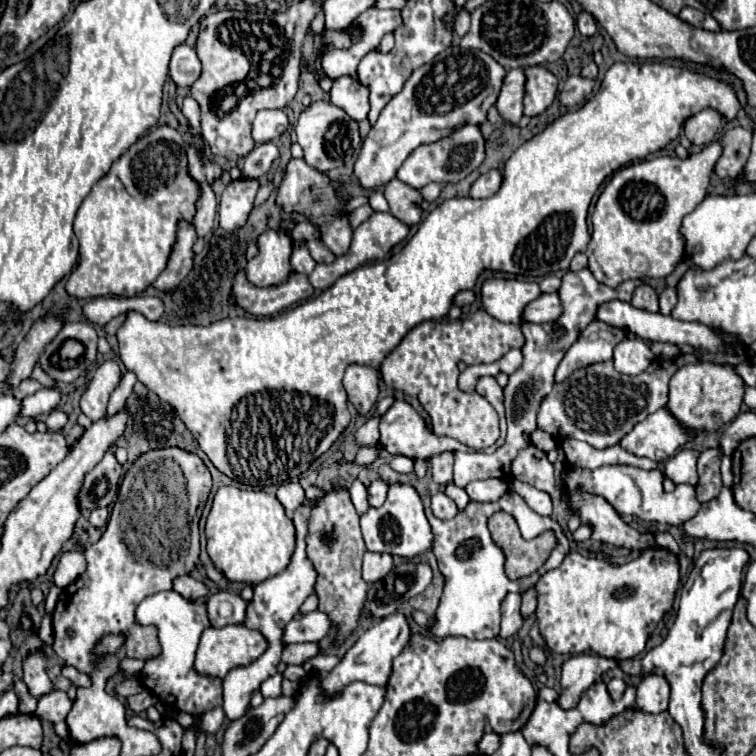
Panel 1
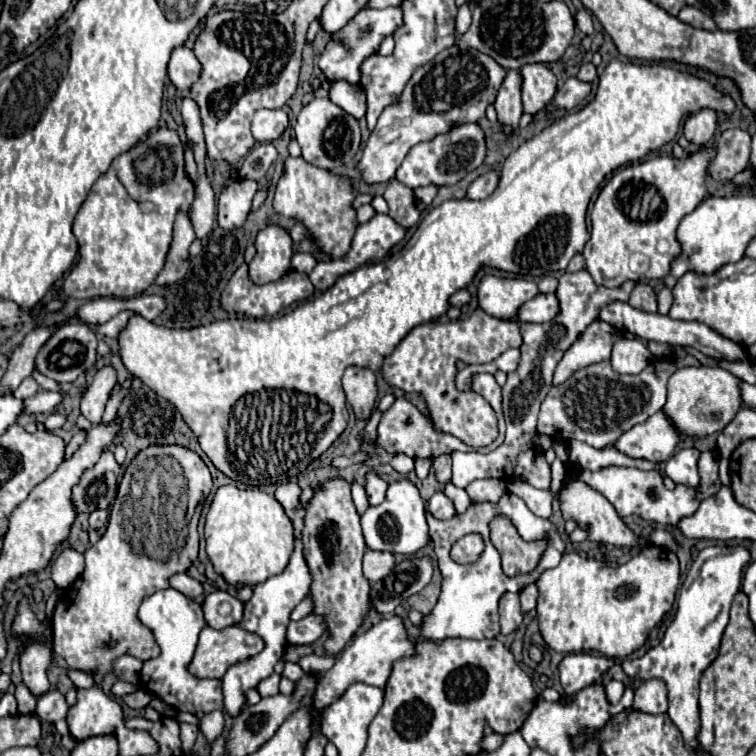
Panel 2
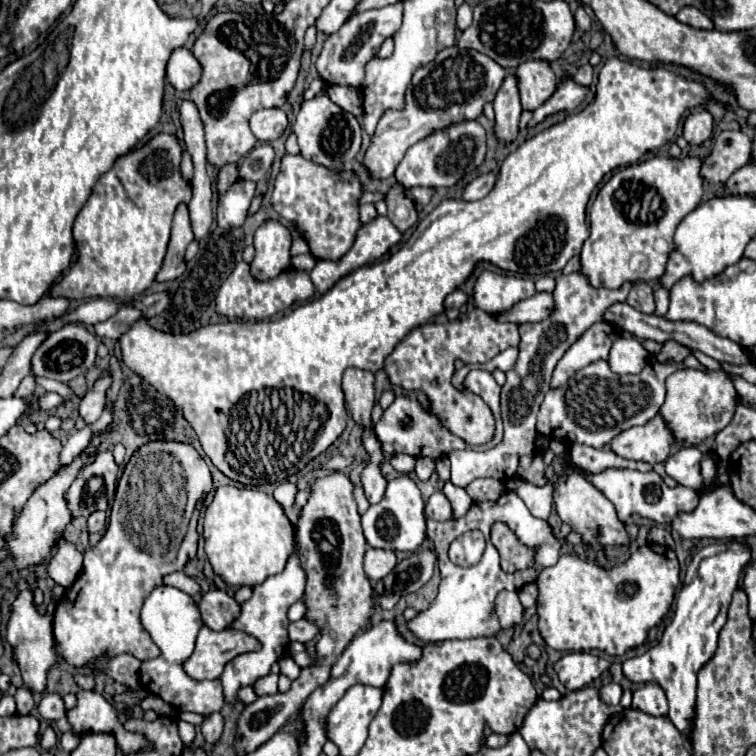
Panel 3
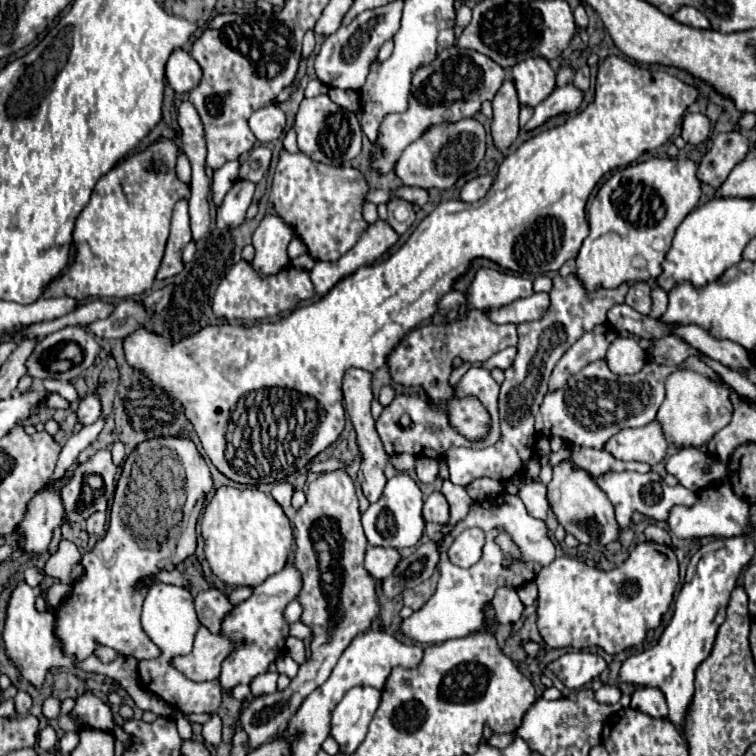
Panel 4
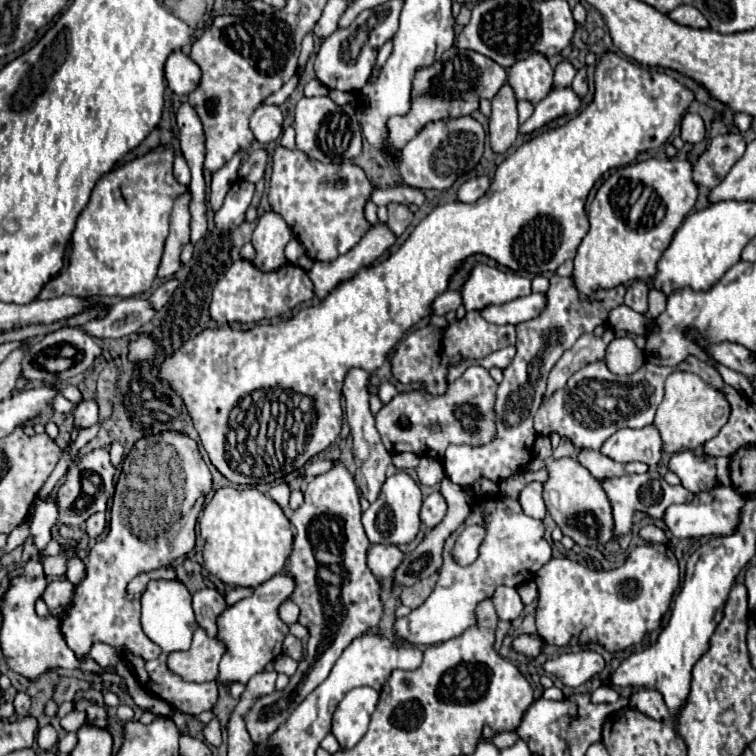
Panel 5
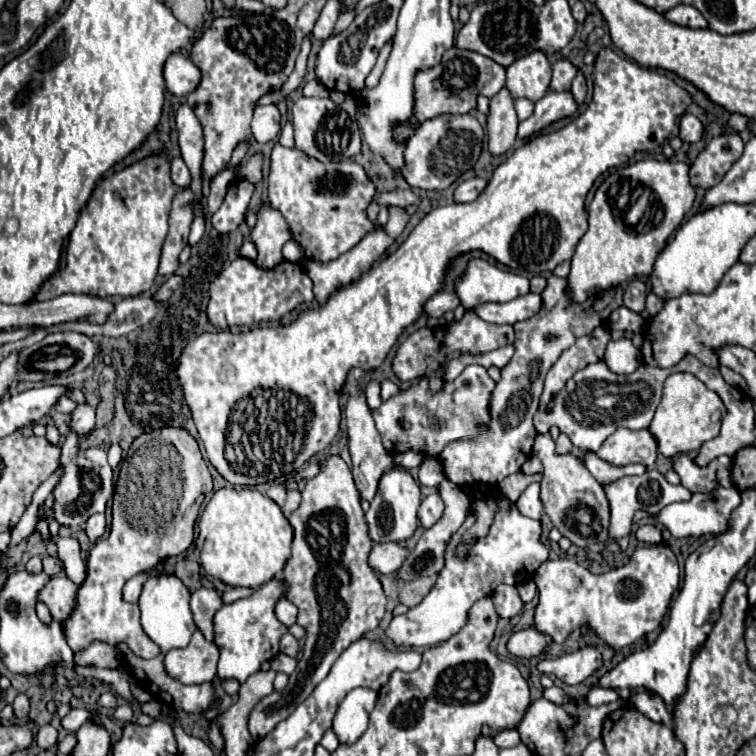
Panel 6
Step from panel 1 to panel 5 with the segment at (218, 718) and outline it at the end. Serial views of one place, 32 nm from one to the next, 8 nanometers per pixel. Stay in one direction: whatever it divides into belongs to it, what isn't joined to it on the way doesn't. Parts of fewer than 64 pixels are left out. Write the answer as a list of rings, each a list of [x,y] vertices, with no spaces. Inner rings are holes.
[[[214,718],[212,722],[206,724],[206,728],[204,728],[204,738],[206,738],[206,742],[208,742],[210,746],[214,746],[214,748],[218,748],[218,746],[222,744],[222,730],[220,730],[218,718]]]

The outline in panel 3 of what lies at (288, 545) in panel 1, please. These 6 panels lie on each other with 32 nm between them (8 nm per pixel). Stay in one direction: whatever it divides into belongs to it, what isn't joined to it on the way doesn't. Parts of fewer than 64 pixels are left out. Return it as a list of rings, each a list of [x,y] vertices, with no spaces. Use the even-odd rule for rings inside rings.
[[[234,485],[220,486],[214,494],[212,504],[204,514],[204,550],[208,562],[216,576],[220,576],[230,586],[256,586],[262,584],[268,576],[274,576],[284,570],[286,560],[294,552],[294,528],[286,518],[280,504],[276,504],[274,496],[260,490],[257,486],[238,488]]]

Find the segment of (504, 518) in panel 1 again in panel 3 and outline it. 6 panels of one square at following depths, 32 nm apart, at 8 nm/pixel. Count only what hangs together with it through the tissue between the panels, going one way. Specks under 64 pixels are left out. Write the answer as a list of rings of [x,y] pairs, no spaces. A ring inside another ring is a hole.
[[[494,524],[492,528],[492,544],[500,550],[502,570],[514,572],[518,568],[526,568],[530,562],[524,559],[534,559],[532,550],[522,546],[506,524]]]

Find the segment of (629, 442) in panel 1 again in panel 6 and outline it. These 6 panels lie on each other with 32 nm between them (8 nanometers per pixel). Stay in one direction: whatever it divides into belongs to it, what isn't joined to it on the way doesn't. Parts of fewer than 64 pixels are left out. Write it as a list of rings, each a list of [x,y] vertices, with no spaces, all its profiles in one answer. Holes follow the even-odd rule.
[[[618,428],[596,452],[602,460],[616,466],[628,464],[644,464],[652,466],[658,452],[656,452],[656,438],[648,430],[628,430]]]

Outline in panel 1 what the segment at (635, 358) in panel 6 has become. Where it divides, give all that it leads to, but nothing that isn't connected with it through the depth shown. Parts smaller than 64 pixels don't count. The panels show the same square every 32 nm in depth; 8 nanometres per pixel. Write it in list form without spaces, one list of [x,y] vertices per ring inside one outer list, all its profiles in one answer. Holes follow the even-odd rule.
[[[626,338],[620,344],[616,344],[614,358],[612,358],[614,368],[620,374],[630,374],[630,376],[644,372],[644,368],[648,368],[652,360],[654,360],[654,354],[650,346],[640,338]]]

